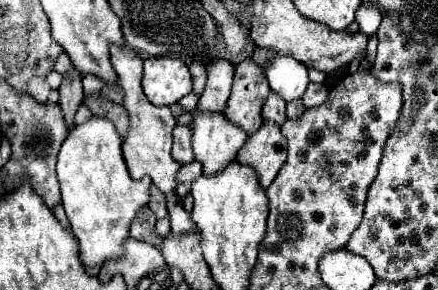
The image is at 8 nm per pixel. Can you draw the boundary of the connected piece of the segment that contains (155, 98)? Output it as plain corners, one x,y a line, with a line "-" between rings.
153,57
143,63
143,91
153,105
173,105
193,91
191,75
181,59

